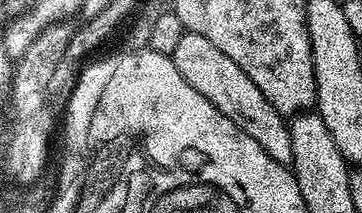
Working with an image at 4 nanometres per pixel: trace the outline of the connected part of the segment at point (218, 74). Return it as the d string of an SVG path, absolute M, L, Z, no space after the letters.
M184 31L181 42L177 42L177 50L173 50L170 58L181 78L185 78L185 82L189 82L197 94L209 98L209 102L213 102L213 106L217 106L217 110L229 118L229 122L245 130L245 134L249 134L249 138L253 138L253 142L257 142L257 146L261 146L261 150L265 150L273 162L290 165L293 138L288 121L277 110L273 110L273 102L269 102L269 98L257 90L253 78L249 78L249 74L245 74L245 70L241 70L241 66L237 66L229 54L217 50L209 38Z

